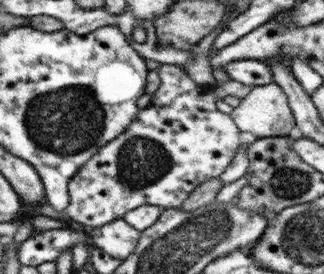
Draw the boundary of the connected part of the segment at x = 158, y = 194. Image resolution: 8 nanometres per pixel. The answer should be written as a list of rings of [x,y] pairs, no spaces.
[[[160,65],[155,71],[160,76],[161,84],[159,85],[159,88],[153,92],[153,97],[151,98],[149,106],[145,107],[144,110],[139,113],[138,117],[131,122],[131,126],[128,130],[125,130],[121,136],[114,138],[109,144],[103,145],[99,152],[95,153],[94,156],[77,171],[77,174],[71,177],[68,184],[70,201],[67,208],[62,211],[57,211],[48,204],[48,202],[43,202],[39,206],[35,206],[28,211],[29,217],[44,215],[66,222],[68,219],[72,226],[79,223],[92,228],[103,226],[119,217],[125,218],[125,214],[129,213],[130,210],[137,209],[143,205],[153,205],[160,207],[162,210],[180,208],[186,198],[199,185],[202,185],[204,182],[207,182],[212,178],[217,178],[231,164],[231,161],[235,158],[235,155],[238,153],[239,147],[241,146],[241,132],[235,125],[235,122],[231,119],[230,115],[223,114],[217,110],[217,98],[213,93],[215,86],[201,86],[200,84],[197,84],[193,78],[189,78],[189,75],[179,65]]]

